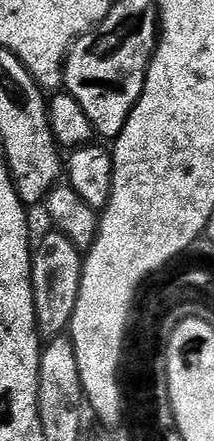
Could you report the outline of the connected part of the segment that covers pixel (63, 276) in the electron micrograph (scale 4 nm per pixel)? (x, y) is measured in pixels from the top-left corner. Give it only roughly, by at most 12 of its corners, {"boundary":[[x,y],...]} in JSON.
{"boundary":[[54,229],[31,256],[40,340],[70,328],[84,256]]}

